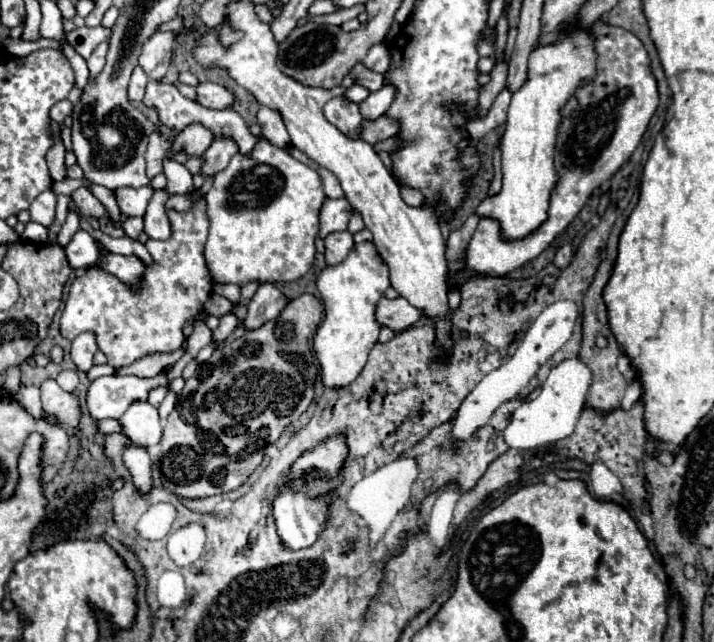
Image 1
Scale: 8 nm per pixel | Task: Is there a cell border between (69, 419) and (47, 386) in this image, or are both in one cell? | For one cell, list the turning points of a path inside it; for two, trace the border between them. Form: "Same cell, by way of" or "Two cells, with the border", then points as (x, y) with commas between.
Same cell, by way of (62, 411)

